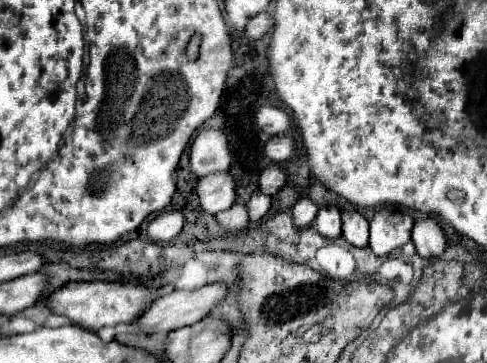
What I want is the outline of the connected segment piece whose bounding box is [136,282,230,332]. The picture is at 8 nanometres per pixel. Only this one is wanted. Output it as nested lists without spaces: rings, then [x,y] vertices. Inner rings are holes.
[[[224,282],[206,284],[206,286],[196,288],[196,290],[174,290],[170,294],[156,298],[152,302],[152,306],[142,314],[142,318],[136,324],[140,324],[144,328],[144,332],[172,332],[176,328],[190,326],[190,324],[206,318],[210,314],[210,310],[214,306],[218,306],[228,296],[228,292],[230,292],[230,288]]]

